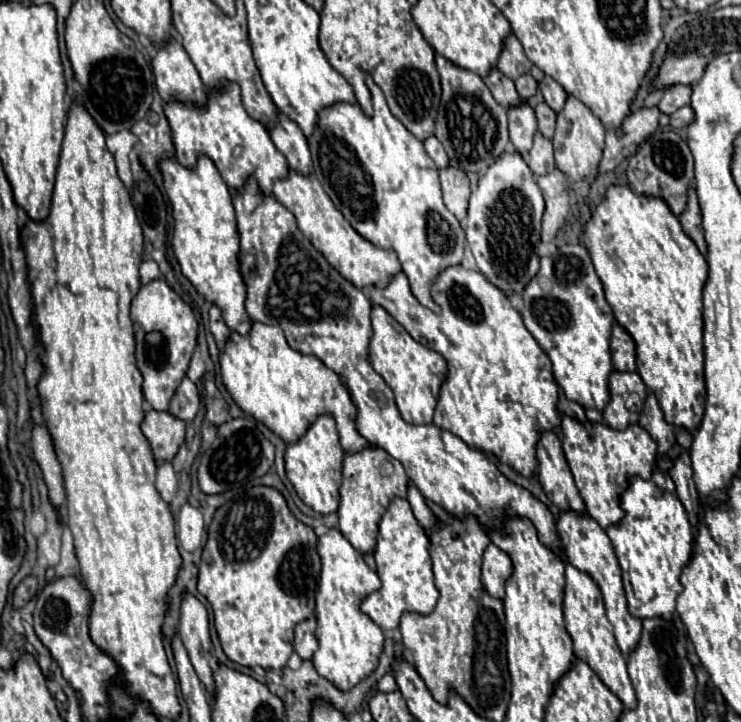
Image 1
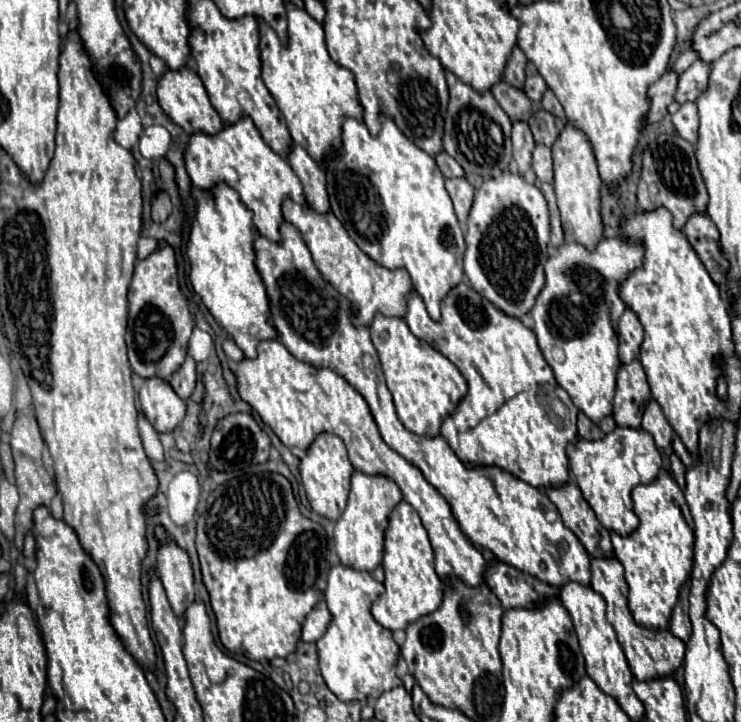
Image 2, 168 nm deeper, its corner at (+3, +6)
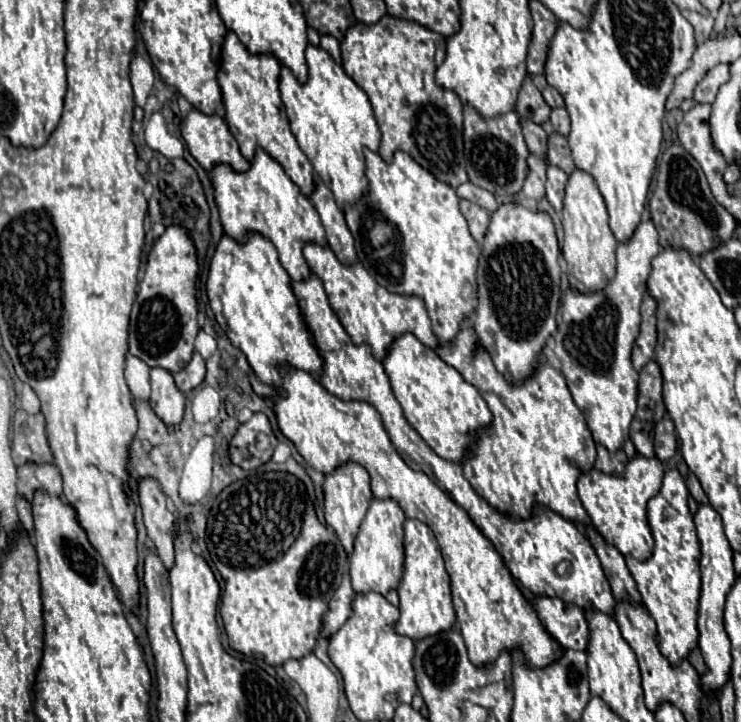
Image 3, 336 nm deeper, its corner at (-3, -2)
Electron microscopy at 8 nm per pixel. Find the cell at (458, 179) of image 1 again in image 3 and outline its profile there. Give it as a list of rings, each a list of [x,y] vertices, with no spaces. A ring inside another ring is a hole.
[[[461,199],[461,213],[465,215],[465,219],[469,223],[469,231],[471,231],[473,239],[477,243],[483,243],[483,237],[489,227],[489,213],[485,209],[473,205],[471,201],[465,201],[465,199]]]

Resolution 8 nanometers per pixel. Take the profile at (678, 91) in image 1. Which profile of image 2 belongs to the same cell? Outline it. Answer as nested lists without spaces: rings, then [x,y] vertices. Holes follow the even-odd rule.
[[[697,59],[679,77],[679,83],[677,83],[677,89],[675,89],[675,101],[677,103],[695,101],[695,97],[699,97],[699,93],[703,93],[707,89],[707,81],[709,81],[709,65]]]

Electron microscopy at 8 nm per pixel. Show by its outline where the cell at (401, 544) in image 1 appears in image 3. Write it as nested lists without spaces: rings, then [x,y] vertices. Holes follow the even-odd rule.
[[[419,519],[405,521],[405,573],[401,585],[397,587],[401,605],[401,617],[395,625],[399,635],[413,641],[435,635],[439,631],[449,631],[455,625],[455,609],[451,603],[451,585],[445,571],[443,555],[433,531]]]

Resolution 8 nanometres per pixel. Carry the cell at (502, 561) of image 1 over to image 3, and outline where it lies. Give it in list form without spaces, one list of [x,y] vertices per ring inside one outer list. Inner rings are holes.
[[[539,597],[531,601],[545,629],[565,647],[575,651],[587,651],[589,625],[585,613],[577,605],[565,603],[557,597]]]

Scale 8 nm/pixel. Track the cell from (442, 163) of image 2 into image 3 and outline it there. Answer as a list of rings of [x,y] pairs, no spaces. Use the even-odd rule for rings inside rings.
[[[473,183],[461,185],[461,187],[457,189],[457,195],[463,197],[463,199],[467,199],[467,201],[471,201],[471,203],[475,203],[475,205],[479,205],[479,207],[483,207],[483,209],[487,209],[489,213],[497,211],[497,207],[499,207],[497,199],[495,199],[489,191],[481,189],[481,187],[473,185]]]

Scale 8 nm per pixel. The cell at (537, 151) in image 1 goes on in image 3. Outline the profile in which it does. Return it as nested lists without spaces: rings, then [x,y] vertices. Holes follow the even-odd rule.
[[[553,165],[547,167],[547,199],[557,213],[561,213],[561,209],[563,209],[567,179],[569,179],[569,175],[565,171],[561,171],[559,167],[553,167]]]

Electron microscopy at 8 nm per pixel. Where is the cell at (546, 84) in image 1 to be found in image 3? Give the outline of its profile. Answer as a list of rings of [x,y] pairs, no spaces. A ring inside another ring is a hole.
[[[553,109],[551,111],[551,125],[557,133],[561,133],[563,137],[569,135],[569,115],[565,109]]]

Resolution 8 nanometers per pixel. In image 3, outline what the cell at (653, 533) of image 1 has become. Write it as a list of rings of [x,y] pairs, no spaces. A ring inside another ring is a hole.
[[[667,470],[663,477],[663,488],[647,505],[649,525],[655,539],[653,555],[643,563],[637,563],[629,555],[625,557],[627,567],[643,597],[643,603],[657,623],[661,653],[665,653],[665,657],[673,667],[689,657],[689,653],[697,647],[699,639],[697,609],[701,593],[701,571],[699,571],[701,547],[693,515],[689,511],[688,498],[686,480],[681,477],[678,470]]]

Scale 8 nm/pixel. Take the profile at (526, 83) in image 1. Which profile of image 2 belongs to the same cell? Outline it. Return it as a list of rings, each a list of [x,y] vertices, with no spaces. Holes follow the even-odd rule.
[[[533,75],[533,77],[527,77],[527,79],[525,79],[523,91],[525,91],[525,95],[527,95],[531,101],[541,101],[545,89],[547,89],[547,85],[545,85],[545,81],[543,81],[541,75]]]

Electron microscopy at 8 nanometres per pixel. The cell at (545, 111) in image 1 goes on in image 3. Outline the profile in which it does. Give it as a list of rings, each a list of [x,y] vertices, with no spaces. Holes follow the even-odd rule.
[[[553,133],[549,137],[549,151],[547,151],[547,161],[551,165],[557,165],[559,169],[563,169],[567,175],[573,173],[575,165],[573,165],[573,159],[571,159],[571,153],[569,153],[569,145],[567,145],[567,139],[561,137],[559,133]]]

